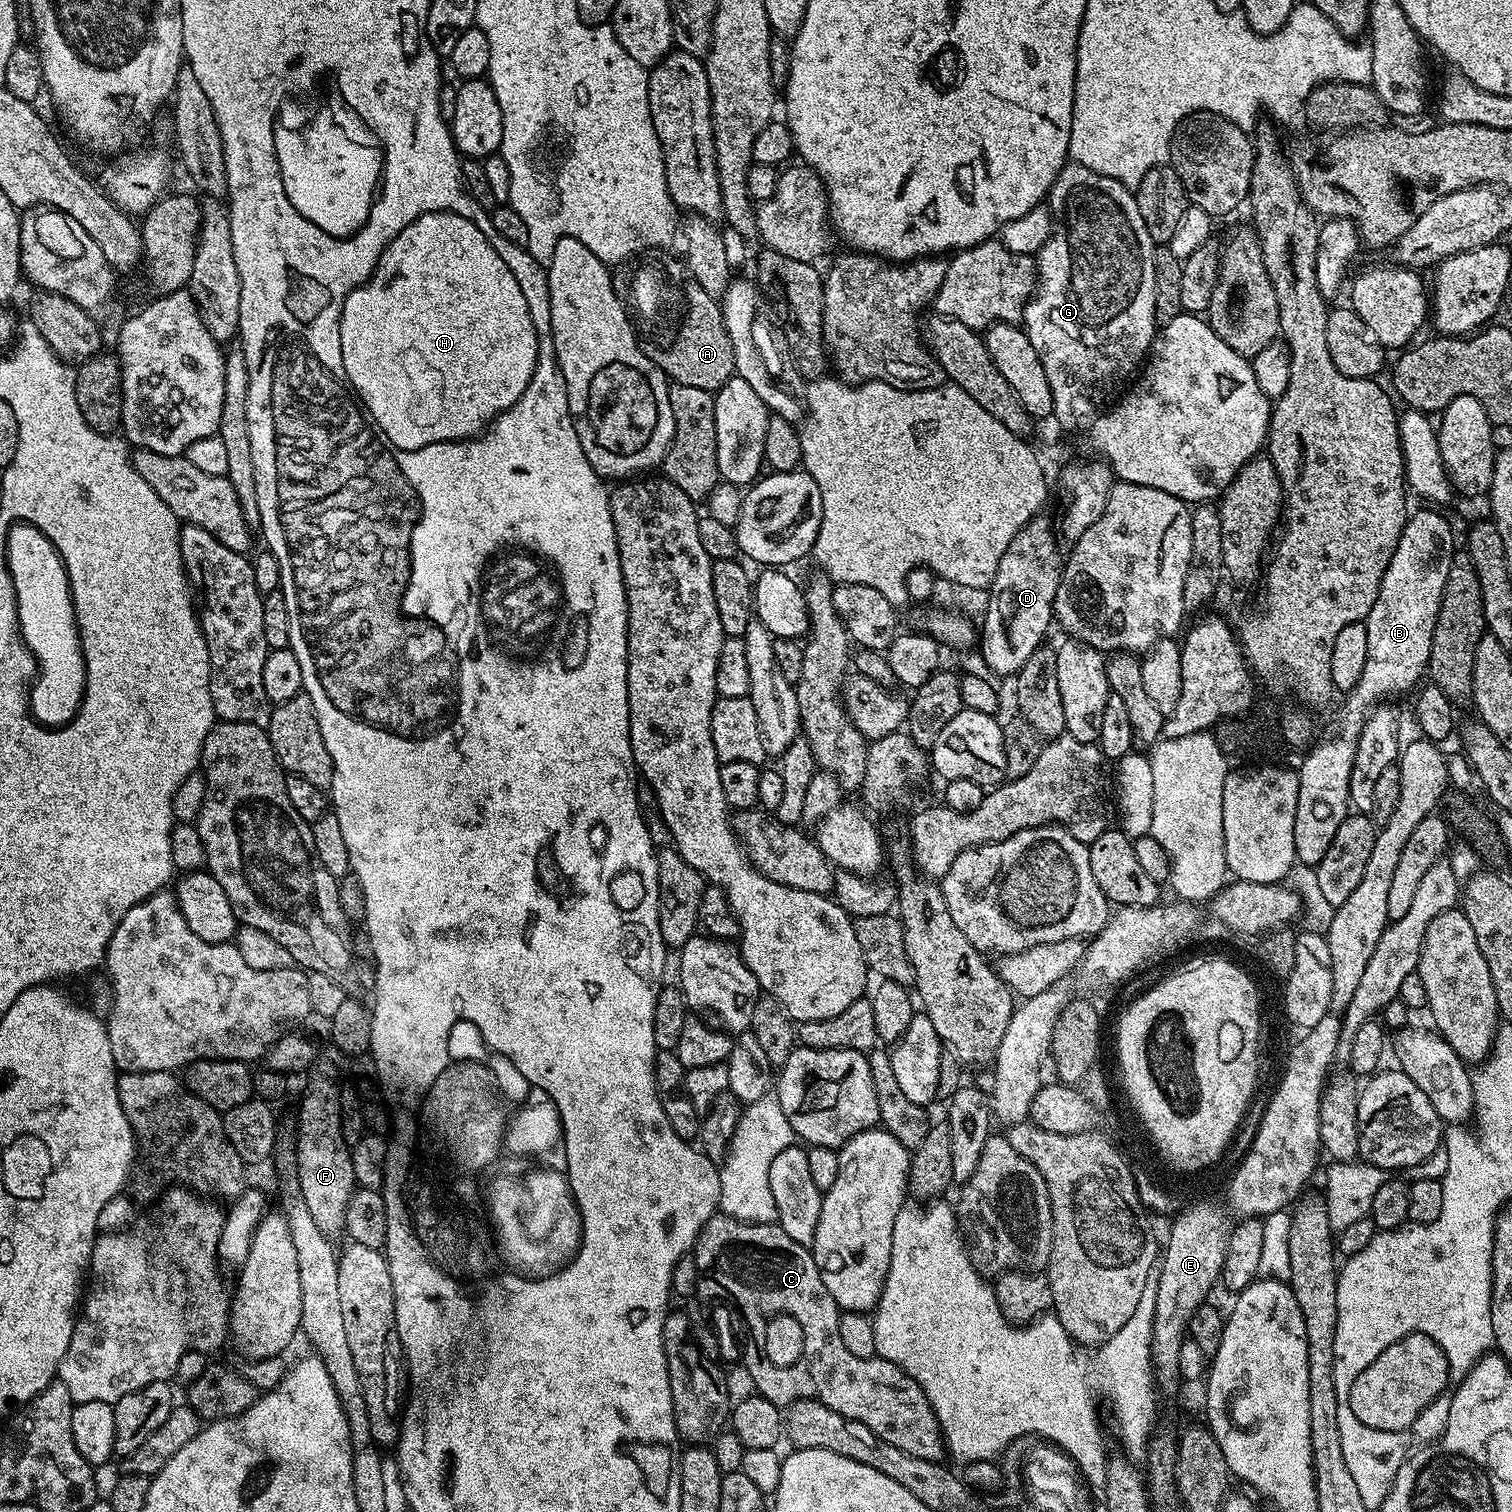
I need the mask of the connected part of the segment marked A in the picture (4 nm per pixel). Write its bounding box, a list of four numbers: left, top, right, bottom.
[654,282,736,393]

